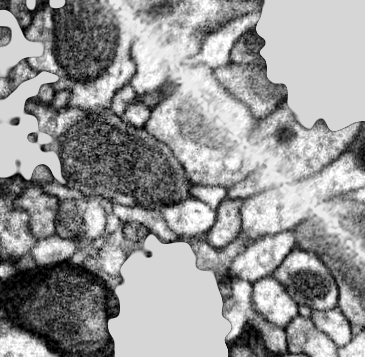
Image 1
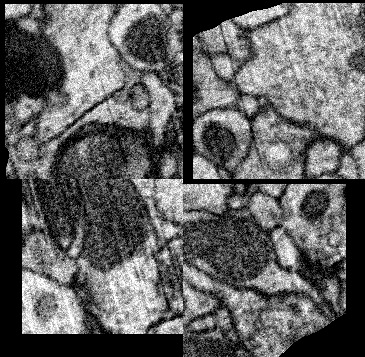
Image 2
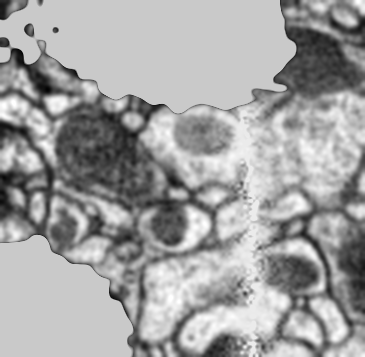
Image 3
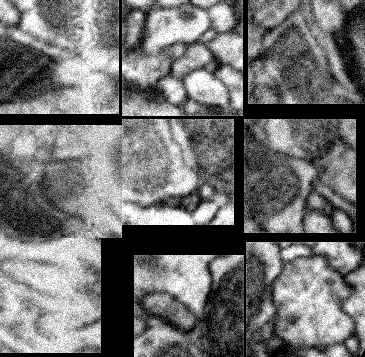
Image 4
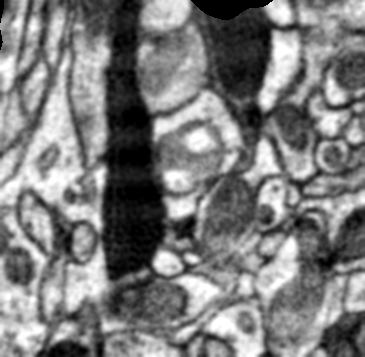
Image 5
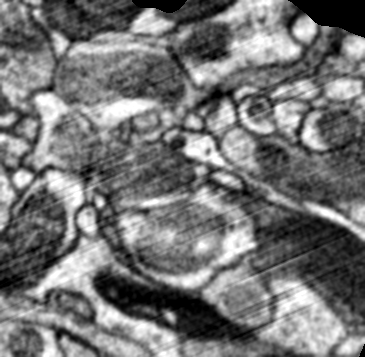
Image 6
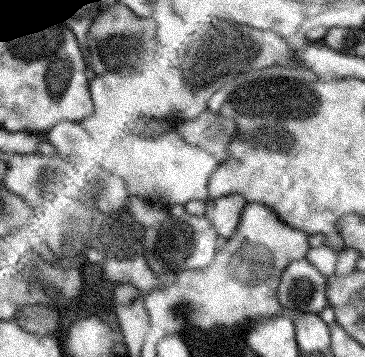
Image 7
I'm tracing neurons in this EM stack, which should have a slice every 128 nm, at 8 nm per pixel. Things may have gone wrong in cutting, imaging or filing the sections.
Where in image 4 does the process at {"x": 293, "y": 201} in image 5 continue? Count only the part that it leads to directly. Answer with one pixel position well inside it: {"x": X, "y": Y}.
{"x": 235, "y": 81}

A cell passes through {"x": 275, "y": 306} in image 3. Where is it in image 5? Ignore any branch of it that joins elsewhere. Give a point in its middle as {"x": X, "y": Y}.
{"x": 329, "y": 122}

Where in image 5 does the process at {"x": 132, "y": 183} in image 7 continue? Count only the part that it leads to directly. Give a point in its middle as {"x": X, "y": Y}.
{"x": 188, "y": 149}

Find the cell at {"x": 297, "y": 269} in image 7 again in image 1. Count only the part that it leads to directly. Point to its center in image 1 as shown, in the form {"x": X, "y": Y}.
{"x": 301, "y": 274}

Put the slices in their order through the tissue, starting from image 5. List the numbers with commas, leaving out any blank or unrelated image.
5, 6, 4, 1, 3, 2, 7

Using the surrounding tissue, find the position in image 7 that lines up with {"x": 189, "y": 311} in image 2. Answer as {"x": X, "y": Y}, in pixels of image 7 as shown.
{"x": 55, "y": 250}

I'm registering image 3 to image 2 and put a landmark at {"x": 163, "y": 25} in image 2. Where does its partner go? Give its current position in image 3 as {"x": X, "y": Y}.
{"x": 175, "y": 198}

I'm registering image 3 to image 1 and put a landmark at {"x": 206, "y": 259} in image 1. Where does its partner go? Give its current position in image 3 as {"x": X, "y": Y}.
{"x": 203, "y": 274}

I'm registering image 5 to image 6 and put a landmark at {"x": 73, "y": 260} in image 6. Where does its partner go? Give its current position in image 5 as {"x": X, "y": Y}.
{"x": 114, "y": 257}

